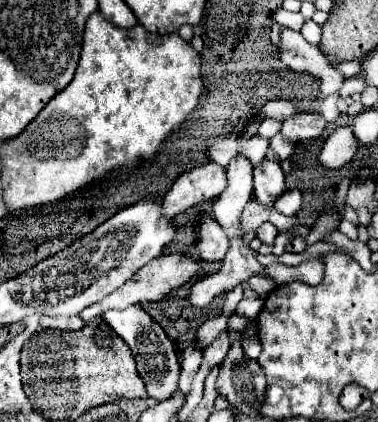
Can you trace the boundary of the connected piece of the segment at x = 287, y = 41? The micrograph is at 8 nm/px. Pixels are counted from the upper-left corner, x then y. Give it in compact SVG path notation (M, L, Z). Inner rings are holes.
M281 28L281 48L279 48L281 62L291 70L307 70L313 76L323 80L319 98L337 92L343 84L343 76L333 68L333 64L321 54L321 50L309 44L301 32L291 28Z

